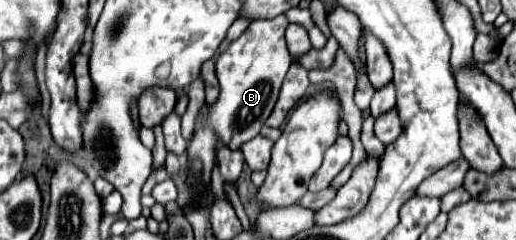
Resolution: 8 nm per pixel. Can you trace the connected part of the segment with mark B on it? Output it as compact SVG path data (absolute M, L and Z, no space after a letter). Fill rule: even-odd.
M276 16L272 20L254 20L238 40L230 42L228 52L216 56L216 76L220 82L220 94L212 104L204 102L204 106L200 108L196 128L186 150L186 164L182 172L170 176L178 188L176 202L182 212L206 204L204 196L210 184L212 166L216 162L216 144L222 142L230 150L238 150L240 144L260 134L260 128L264 126L278 100L278 90L288 72L288 66L292 64L292 56L284 40L286 26L288 20L284 16ZM194 160L202 162L200 174L192 172Z

